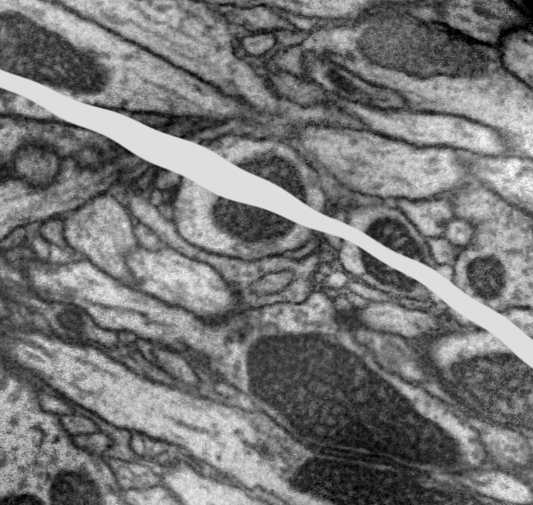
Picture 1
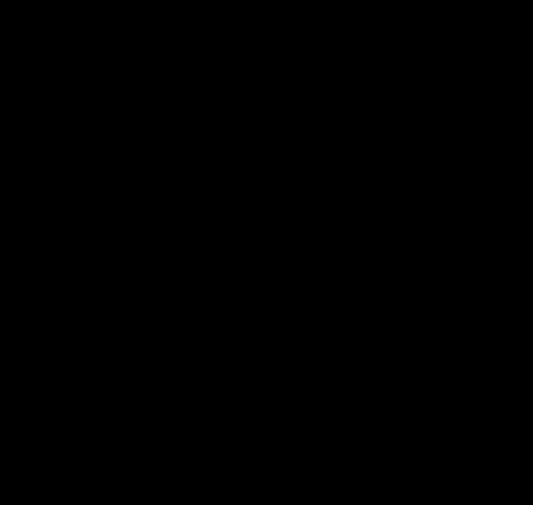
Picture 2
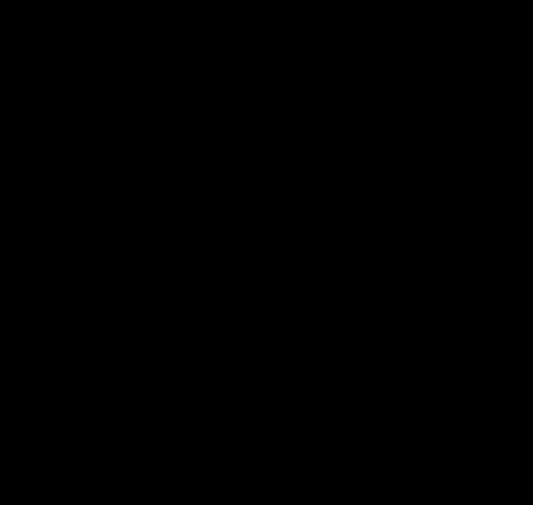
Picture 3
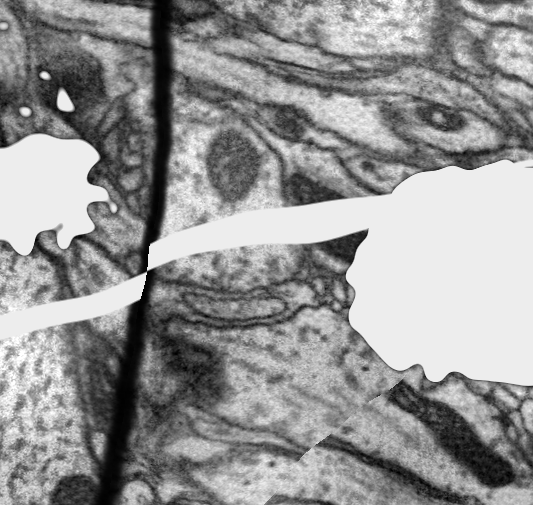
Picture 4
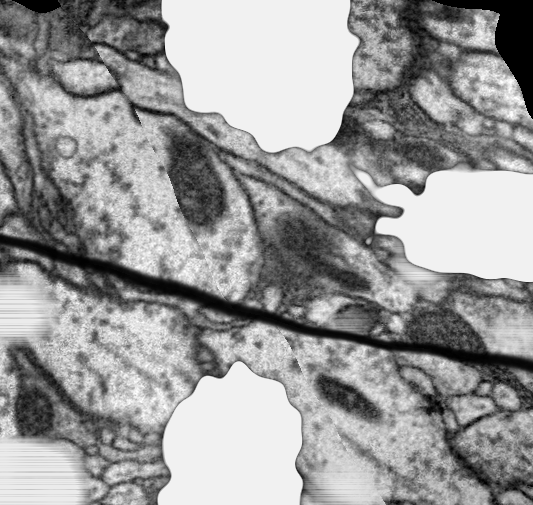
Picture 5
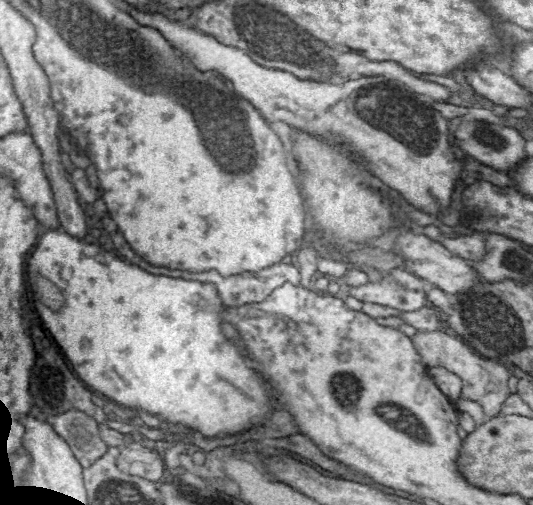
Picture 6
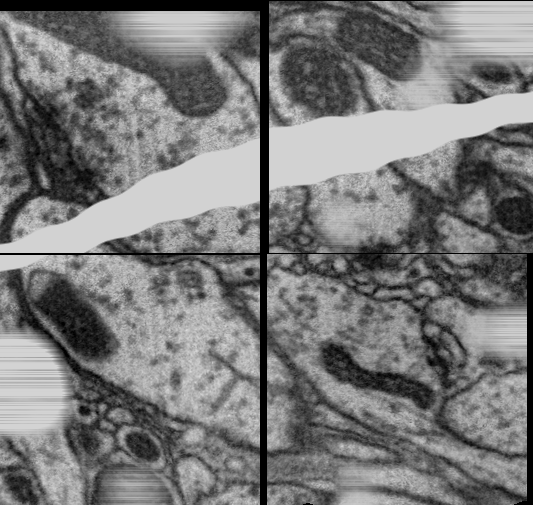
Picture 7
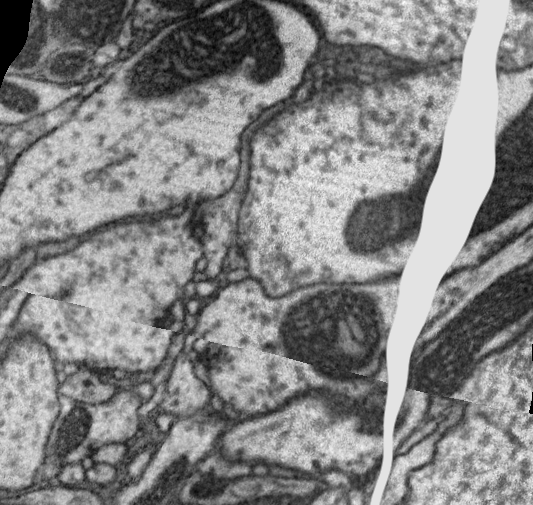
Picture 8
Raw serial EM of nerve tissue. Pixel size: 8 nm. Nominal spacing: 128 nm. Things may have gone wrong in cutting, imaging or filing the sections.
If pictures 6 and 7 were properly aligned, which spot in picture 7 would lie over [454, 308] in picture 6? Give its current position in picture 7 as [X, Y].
[446, 270]

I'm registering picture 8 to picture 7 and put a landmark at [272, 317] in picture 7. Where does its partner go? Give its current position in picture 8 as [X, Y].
[159, 226]

